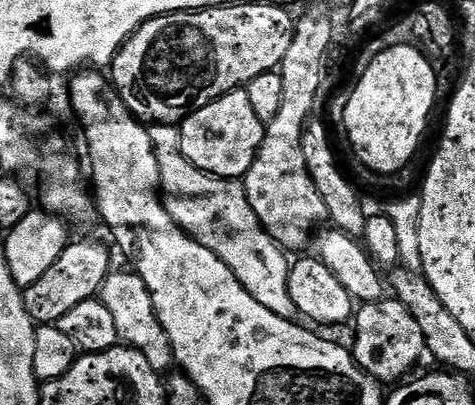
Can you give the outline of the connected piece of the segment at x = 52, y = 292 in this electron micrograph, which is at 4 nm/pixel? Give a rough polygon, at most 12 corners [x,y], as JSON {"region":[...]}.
{"region":[[94,240],[66,245],[23,291],[35,325],[95,299],[111,272]]}

